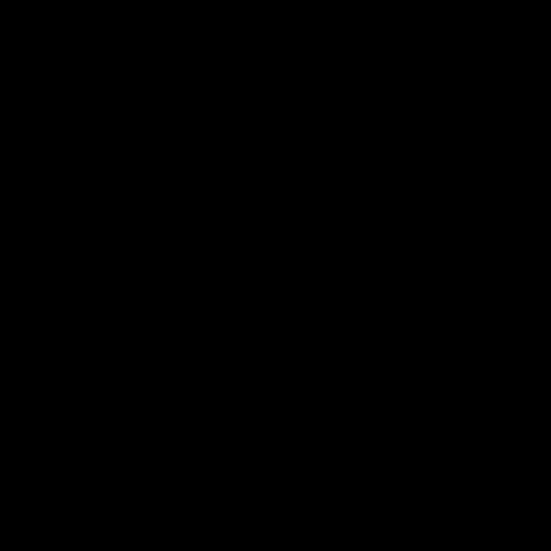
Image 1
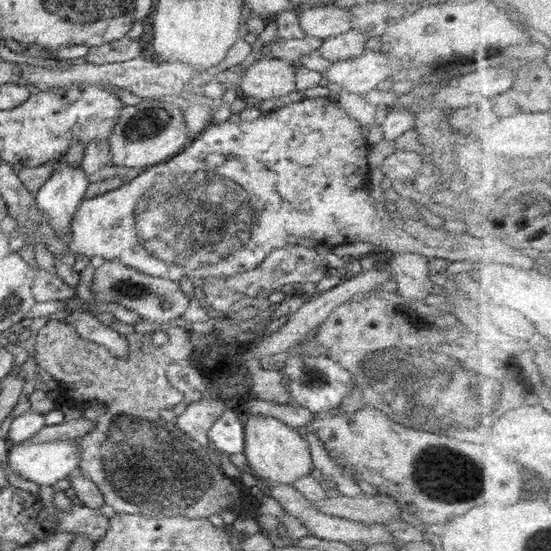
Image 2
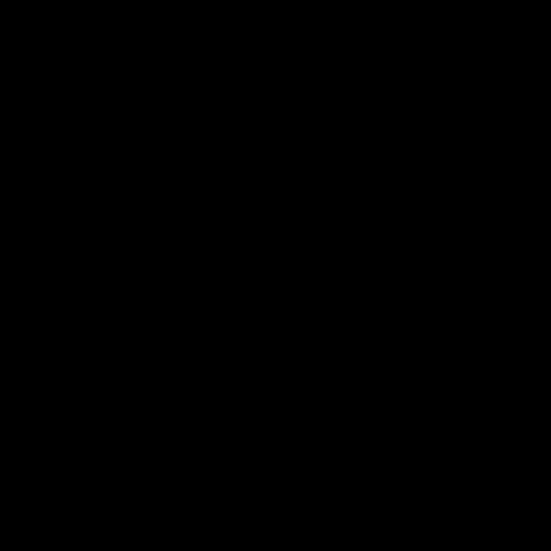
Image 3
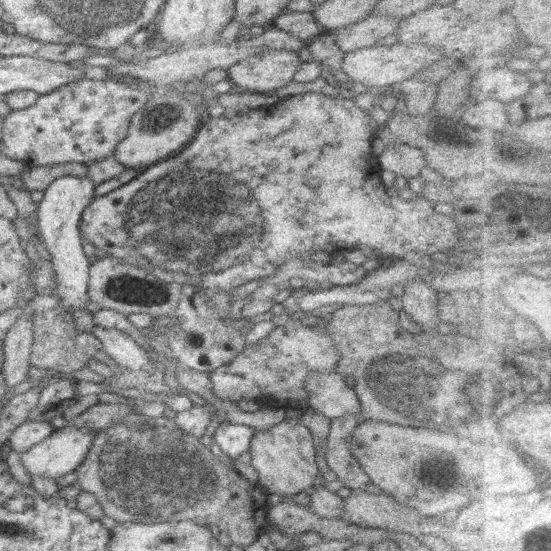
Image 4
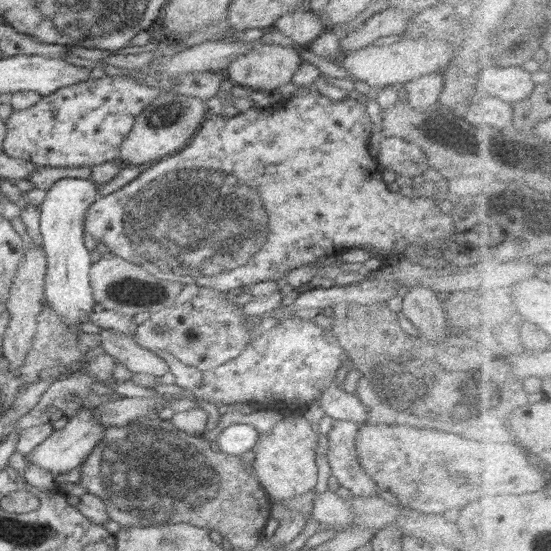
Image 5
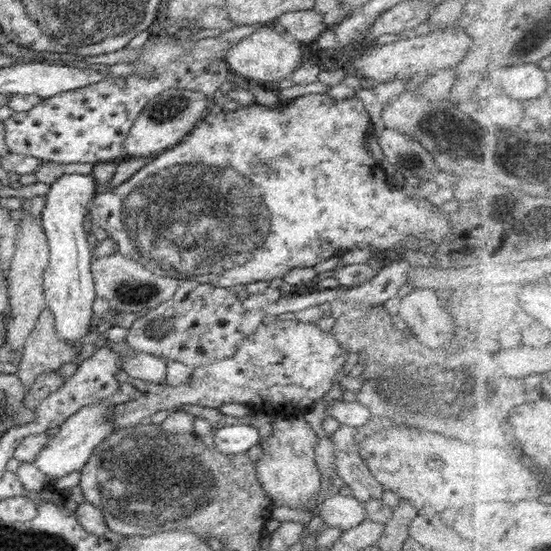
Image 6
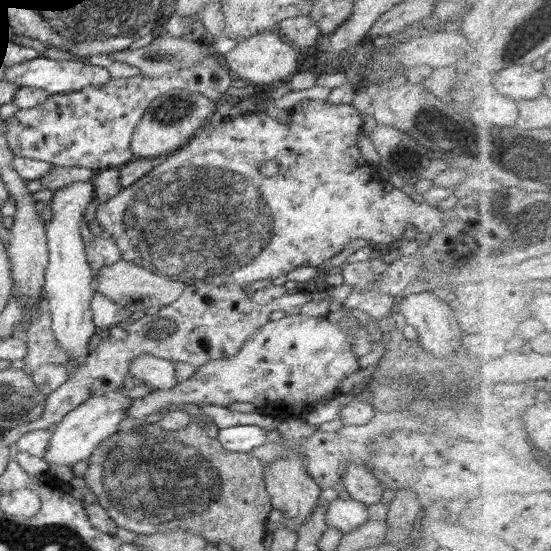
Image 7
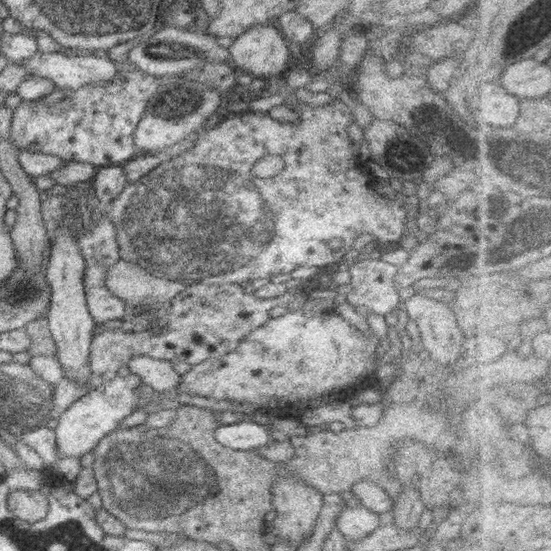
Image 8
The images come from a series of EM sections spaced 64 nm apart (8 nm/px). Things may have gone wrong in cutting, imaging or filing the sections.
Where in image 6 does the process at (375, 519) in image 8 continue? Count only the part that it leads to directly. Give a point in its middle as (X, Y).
(339, 512)

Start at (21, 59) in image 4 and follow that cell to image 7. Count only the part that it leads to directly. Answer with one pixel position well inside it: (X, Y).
(58, 77)

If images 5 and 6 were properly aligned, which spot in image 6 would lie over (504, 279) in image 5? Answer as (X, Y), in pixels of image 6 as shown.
(504, 278)

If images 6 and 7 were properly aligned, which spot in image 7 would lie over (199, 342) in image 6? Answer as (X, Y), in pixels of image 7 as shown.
(204, 343)

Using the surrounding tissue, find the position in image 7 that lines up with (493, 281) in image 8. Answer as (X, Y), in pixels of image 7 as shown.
(496, 278)

